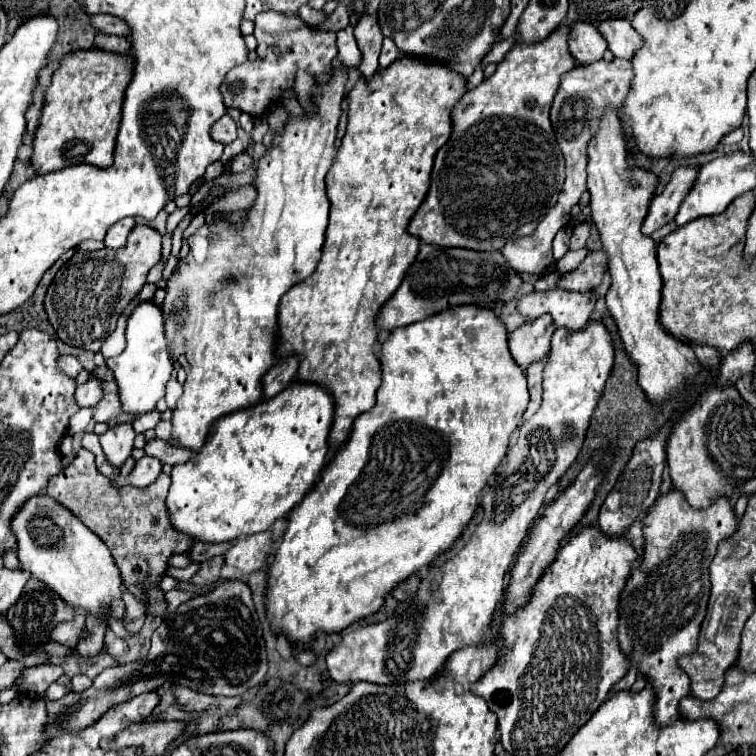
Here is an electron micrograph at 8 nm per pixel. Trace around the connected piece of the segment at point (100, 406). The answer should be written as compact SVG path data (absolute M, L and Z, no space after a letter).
M103 381L101 383L103 397L101 401L93 407L93 421L95 423L105 423L109 417L115 417L121 413L121 403L119 403L119 393L117 393L117 383Z

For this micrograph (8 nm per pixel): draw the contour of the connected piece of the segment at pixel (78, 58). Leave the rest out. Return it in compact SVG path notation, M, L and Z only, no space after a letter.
M99 49L89 51L73 51L61 59L59 69L53 73L53 81L45 91L45 105L41 111L41 119L37 131L33 135L33 155L31 165L35 173L49 173L61 167L91 163L95 167L109 167L113 165L113 151L115 151L115 137L119 131L121 121L121 105L125 89L133 75L133 59L123 55L113 55Z

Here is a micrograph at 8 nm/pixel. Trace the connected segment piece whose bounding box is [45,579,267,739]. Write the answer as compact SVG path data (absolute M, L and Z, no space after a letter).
M235 579L235 581L225 581L219 587L215 587L211 593L193 597L191 601L179 605L173 613L165 617L161 627L153 633L153 645L149 655L143 661L133 661L117 667L109 667L101 671L89 689L75 693L69 691L63 699L59 701L47 701L47 729L45 737L53 739L61 731L81 731L93 723L97 723L105 711L111 707L129 701L141 693L155 691L161 687L165 681L185 685L193 691L207 693L207 695L223 695L223 697L235 697L245 693L247 689L259 685L267 673L267 651L265 651L265 639L263 639L263 625L257 615L257 609L251 599L251 589L247 583Z

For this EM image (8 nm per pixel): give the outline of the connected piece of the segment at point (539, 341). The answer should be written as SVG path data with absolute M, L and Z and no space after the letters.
M549 315L529 321L509 335L509 349L517 365L527 369L533 361L541 361L549 353L549 341L555 333L555 325Z

